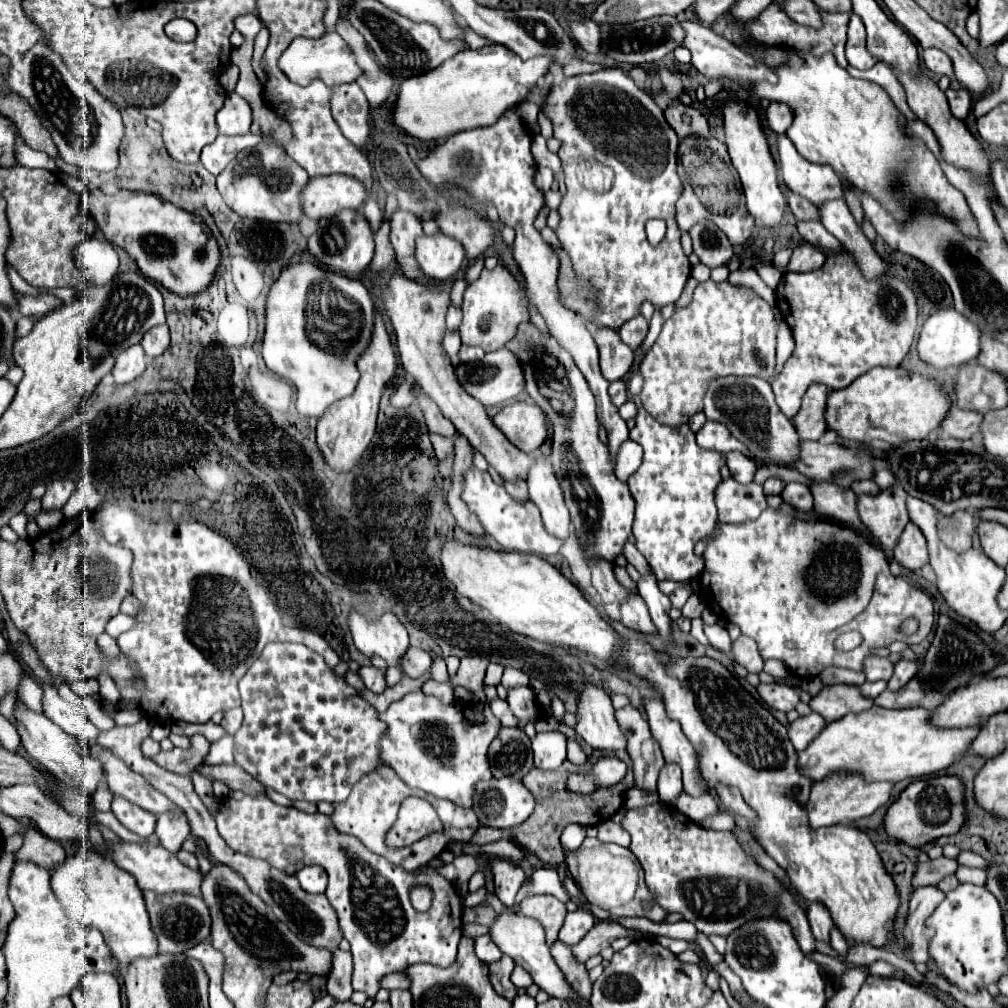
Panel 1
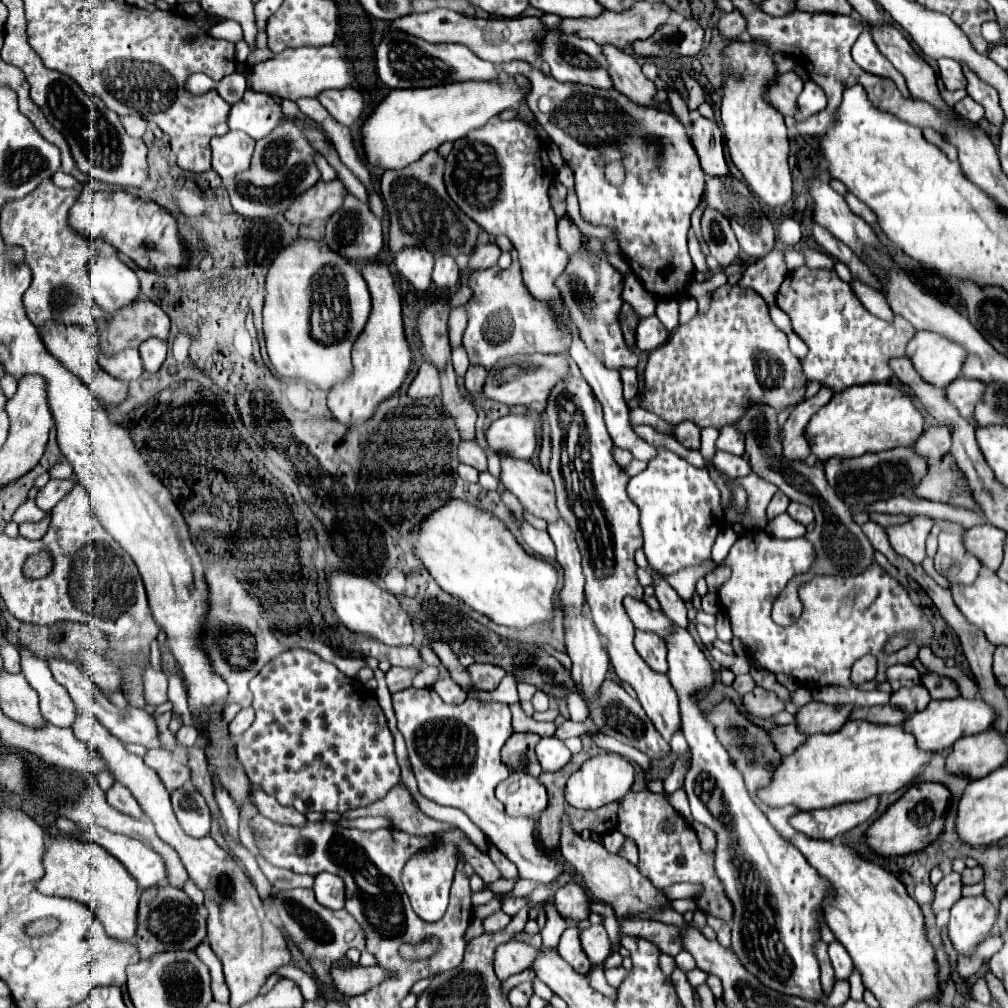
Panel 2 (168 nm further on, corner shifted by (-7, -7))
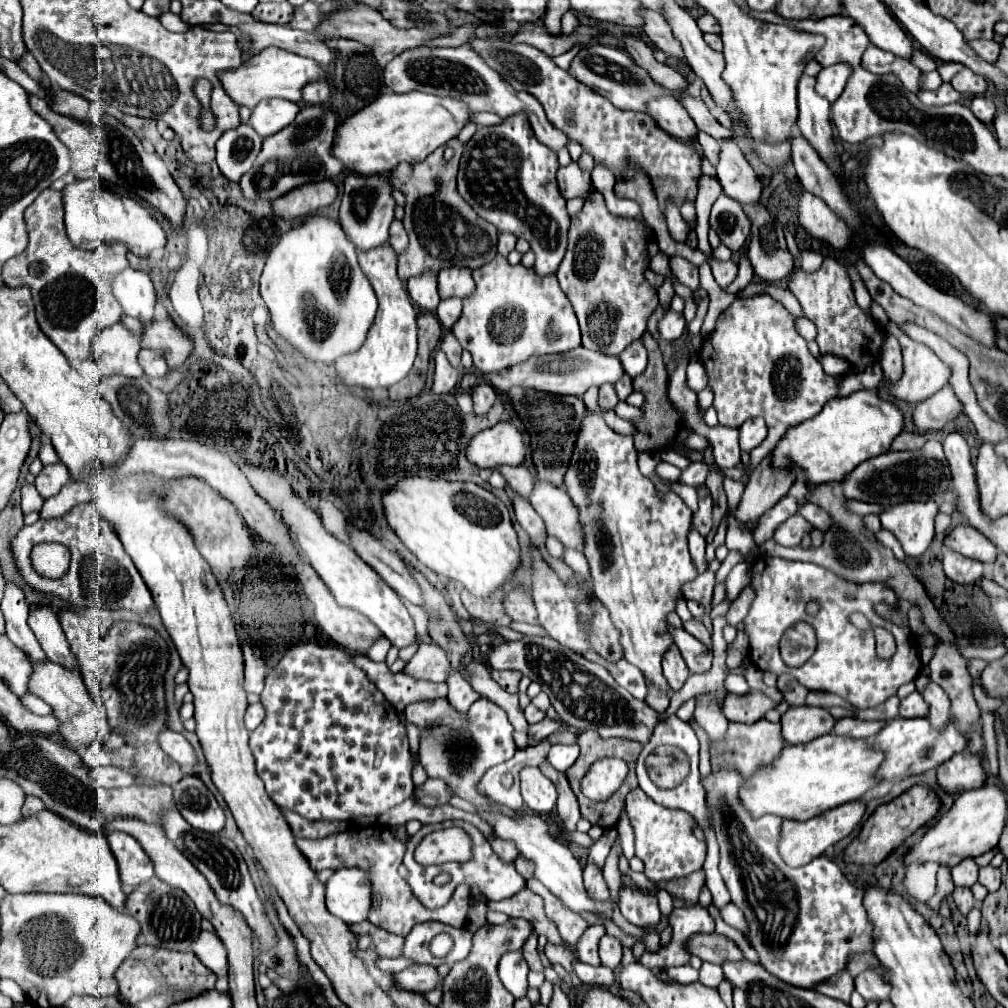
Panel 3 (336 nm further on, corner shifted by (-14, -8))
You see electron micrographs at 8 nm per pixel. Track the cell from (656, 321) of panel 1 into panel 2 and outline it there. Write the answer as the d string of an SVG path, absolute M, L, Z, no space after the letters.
M662 299L662 301L658 301L656 317L660 319L660 323L668 331L672 331L678 325L678 303L676 303L676 299Z

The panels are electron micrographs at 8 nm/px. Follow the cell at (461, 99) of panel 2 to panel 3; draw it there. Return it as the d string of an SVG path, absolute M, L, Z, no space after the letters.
M387 92L375 102L357 110L339 122L331 156L341 160L349 172L355 174L383 174L391 172L401 160L421 162L435 148L457 136L469 122L467 106L453 98L441 98L425 92L393 94Z

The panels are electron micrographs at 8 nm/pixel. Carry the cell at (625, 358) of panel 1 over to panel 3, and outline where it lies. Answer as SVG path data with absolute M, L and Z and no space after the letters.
M593 190L581 212L571 216L567 252L555 274L561 290L575 308L585 348L609 356L619 356L631 342L639 340L645 334L647 320L659 306L657 290L651 288L651 284L645 280L645 270L649 268L651 262L651 256L647 254L647 244L649 244L649 232L643 226L643 222L611 214L599 190Z

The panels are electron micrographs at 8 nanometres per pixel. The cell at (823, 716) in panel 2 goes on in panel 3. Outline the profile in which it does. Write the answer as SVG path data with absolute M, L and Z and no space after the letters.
M793 706L781 716L783 740L787 744L807 744L823 734L829 734L835 726L835 718L825 708Z

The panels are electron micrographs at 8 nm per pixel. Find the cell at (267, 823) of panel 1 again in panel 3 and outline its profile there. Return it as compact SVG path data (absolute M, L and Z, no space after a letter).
M371 826L371 828L331 834L327 838L319 838L319 840L301 838L301 840L297 840L297 846L309 858L309 864L315 872L325 870L325 868L339 870L339 868L351 868L351 866L359 866L359 868L371 872L373 910L369 914L369 922L387 930L387 932L407 936L415 924L429 922L429 920L439 920L439 922L445 922L445 924L457 924L457 928L465 926L467 908L469 908L469 902L471 902L469 888L459 886L453 892L451 900L443 908L437 908L437 910L423 908L423 904L419 904L419 900L415 900L415 894L411 892L409 884L397 872L397 868L401 864L401 858L405 854L405 844L395 840L395 836L391 834L389 828Z

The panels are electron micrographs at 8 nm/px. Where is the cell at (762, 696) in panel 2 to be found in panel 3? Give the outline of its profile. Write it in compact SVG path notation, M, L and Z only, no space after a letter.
M751 690L743 696L727 694L727 700L723 700L723 714L729 722L741 722L741 724L753 724L759 718L765 716L767 710L775 708L775 704L757 690Z

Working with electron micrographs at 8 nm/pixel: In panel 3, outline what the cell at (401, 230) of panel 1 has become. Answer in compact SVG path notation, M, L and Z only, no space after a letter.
M423 272L419 276L409 278L407 292L419 308L425 308L429 312L435 312L441 302L437 294L437 274L433 272Z

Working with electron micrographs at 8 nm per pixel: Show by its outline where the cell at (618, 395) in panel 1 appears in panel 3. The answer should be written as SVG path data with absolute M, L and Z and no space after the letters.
M637 340L635 344L629 344L629 346L623 350L623 354L619 356L619 360L621 360L625 372L627 372L631 378L639 376L639 374L645 370L645 366L647 366L647 350L645 350L643 342Z

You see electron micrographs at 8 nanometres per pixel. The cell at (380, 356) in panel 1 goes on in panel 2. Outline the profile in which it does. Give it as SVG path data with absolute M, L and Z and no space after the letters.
M368 261L362 267L362 275L368 283L370 295L372 295L372 313L370 319L364 327L364 333L356 339L354 351L352 351L352 377L336 385L328 393L328 409L332 411L332 417L338 423L344 423L348 427L368 423L372 419L376 407L392 397L400 385L404 383L408 369L410 369L410 349L404 337L404 327L402 327L402 305L400 305L400 295L394 287L394 279L386 265L378 261Z

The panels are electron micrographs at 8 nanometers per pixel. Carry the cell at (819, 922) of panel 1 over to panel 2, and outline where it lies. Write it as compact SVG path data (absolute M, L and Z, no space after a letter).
M832 941L832 943L828 945L828 955L830 955L832 967L834 967L836 979L848 979L850 973L852 973L852 969L854 969L848 951L846 951L838 941Z

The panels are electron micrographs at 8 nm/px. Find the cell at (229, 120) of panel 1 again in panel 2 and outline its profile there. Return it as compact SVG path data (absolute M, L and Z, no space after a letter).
M246 89L242 101L234 103L228 115L228 127L244 131L252 139L266 137L280 123L280 105L266 93Z

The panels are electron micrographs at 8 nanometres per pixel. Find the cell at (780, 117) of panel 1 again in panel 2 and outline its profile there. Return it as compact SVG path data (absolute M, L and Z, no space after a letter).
M806 81L804 83L804 91L798 97L794 121L802 123L808 117L820 113L824 107L826 107L826 95L824 95L824 91L814 81Z

